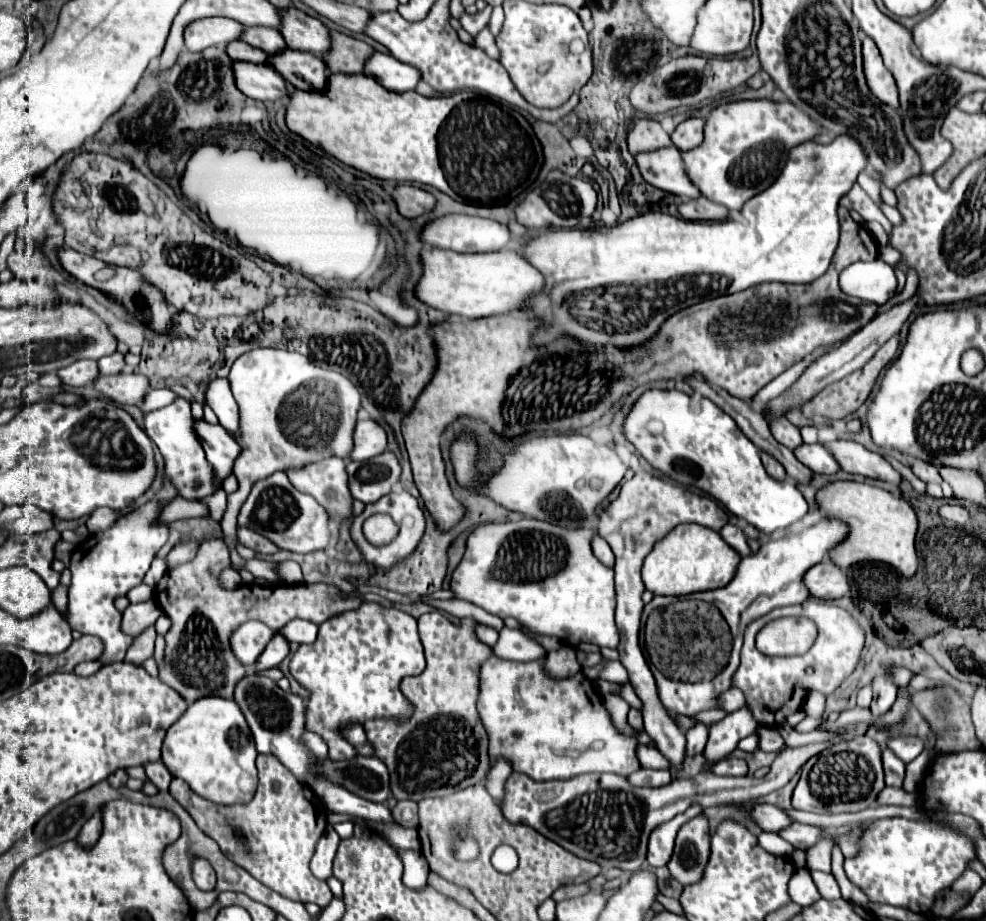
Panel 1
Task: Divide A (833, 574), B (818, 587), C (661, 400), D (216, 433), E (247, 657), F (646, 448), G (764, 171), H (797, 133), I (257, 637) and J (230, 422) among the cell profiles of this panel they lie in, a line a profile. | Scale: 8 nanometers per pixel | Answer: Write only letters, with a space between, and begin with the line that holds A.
A B
C F
D
E I
G H
J

